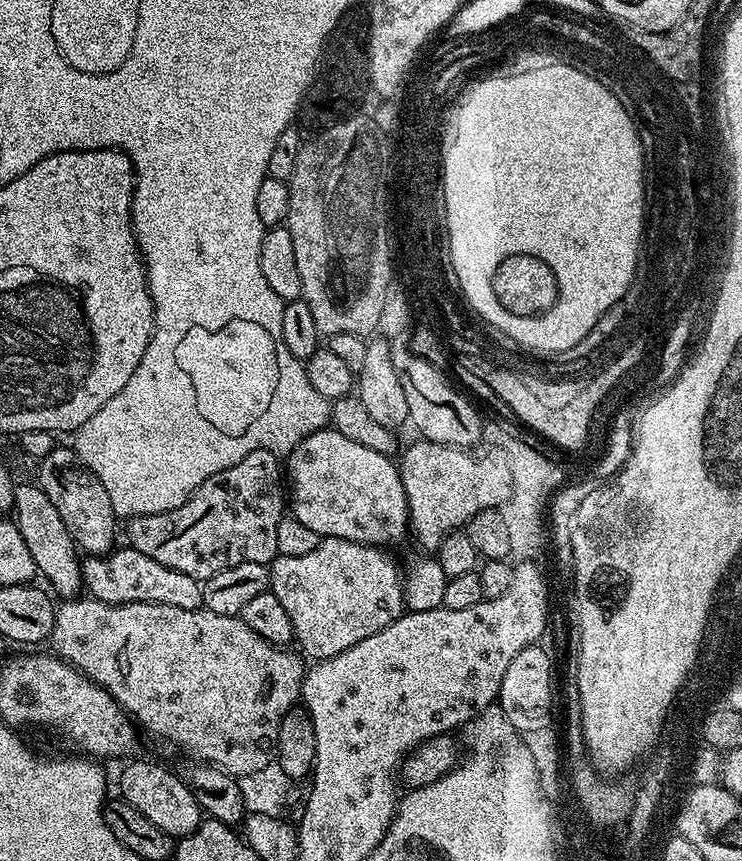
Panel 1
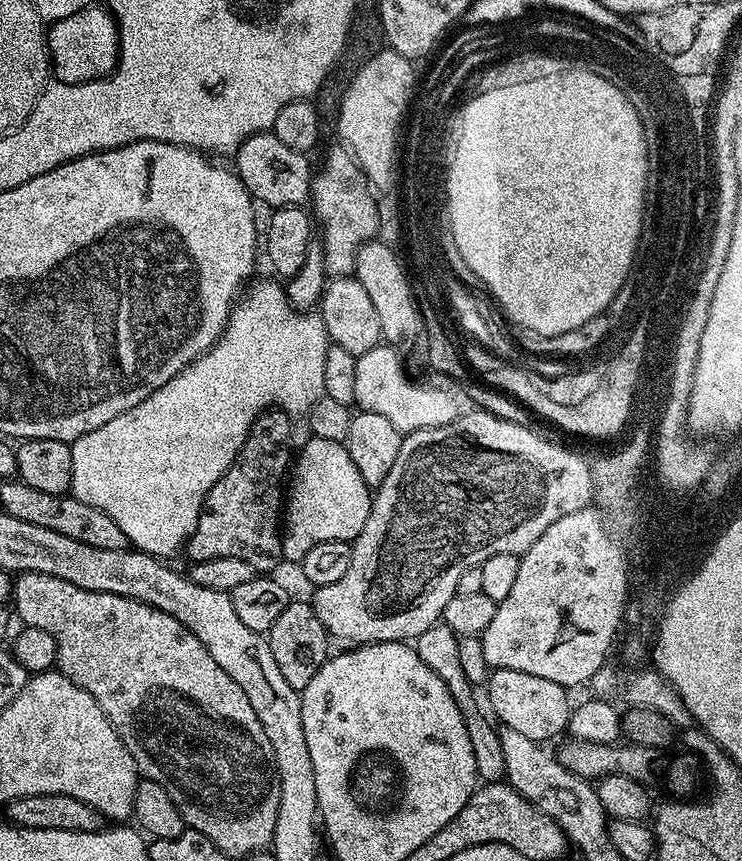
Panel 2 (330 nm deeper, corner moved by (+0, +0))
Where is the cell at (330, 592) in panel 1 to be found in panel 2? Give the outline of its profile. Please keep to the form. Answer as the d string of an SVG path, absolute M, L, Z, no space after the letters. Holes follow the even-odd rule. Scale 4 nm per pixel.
M472 410L469 416L461 415L446 426L437 428L423 428L417 432L409 432L401 439L398 458L394 458L394 466L390 466L390 474L375 489L372 498L372 509L366 518L366 526L351 541L352 557L350 558L350 570L342 577L342 582L330 582L330 586L322 586L315 589L316 597L310 600L312 609L318 614L318 622L328 631L329 637L340 640L349 640L352 646L361 644L377 644L383 640L415 641L417 636L422 635L430 626L441 623L446 602L456 595L458 578L466 574L466 570L479 568L494 554L514 554L521 557L542 538L546 526L558 522L558 518L564 517L564 512L573 512L580 504L587 501L588 479L586 479L586 465L569 454L562 454L562 450L549 447L549 439L539 436L530 428L514 426L514 422L498 418L494 414L483 410Z

